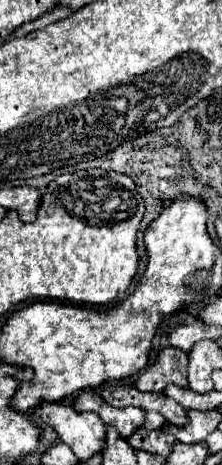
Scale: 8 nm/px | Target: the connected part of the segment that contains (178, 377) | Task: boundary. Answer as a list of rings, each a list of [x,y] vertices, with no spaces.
[[[174,347],[162,349],[156,363],[138,375],[136,387],[140,391],[154,391],[154,393],[162,393],[170,383],[178,387],[188,387],[186,361],[188,361],[188,355],[182,353],[180,349],[174,349]]]

